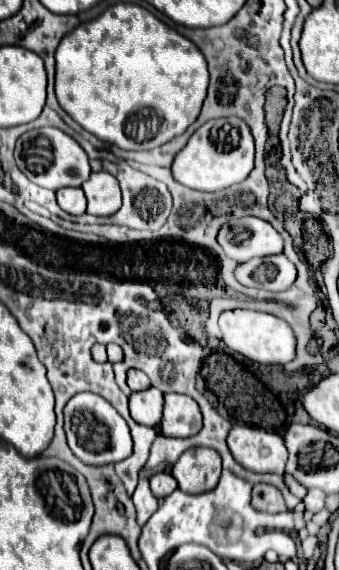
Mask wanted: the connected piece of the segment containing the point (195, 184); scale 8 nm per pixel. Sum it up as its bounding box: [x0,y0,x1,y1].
[171,116,255,192]

